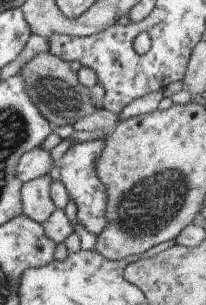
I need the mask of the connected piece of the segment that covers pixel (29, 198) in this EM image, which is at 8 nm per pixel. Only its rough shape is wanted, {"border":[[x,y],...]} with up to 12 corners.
{"border":[[49,174],[21,184],[22,212],[37,224],[56,209]]}

